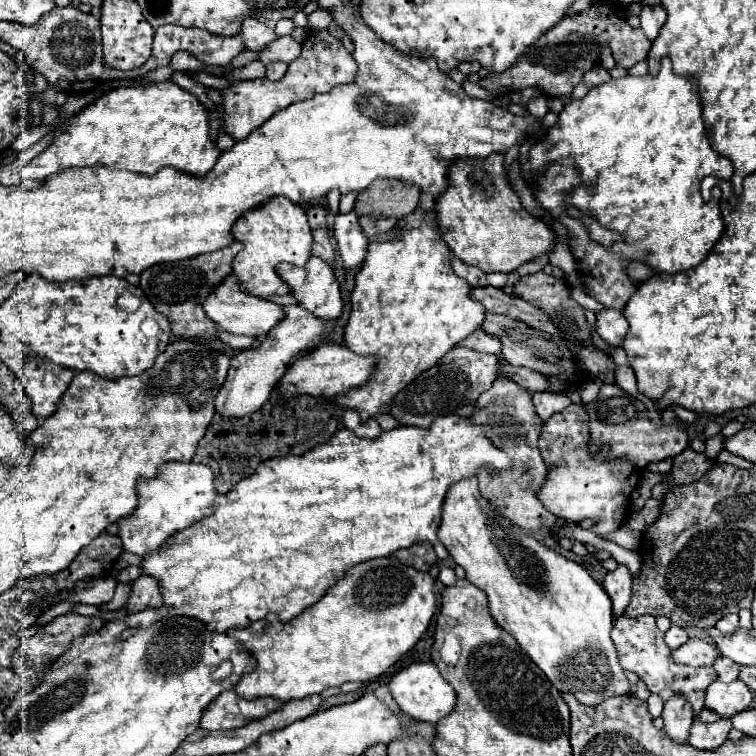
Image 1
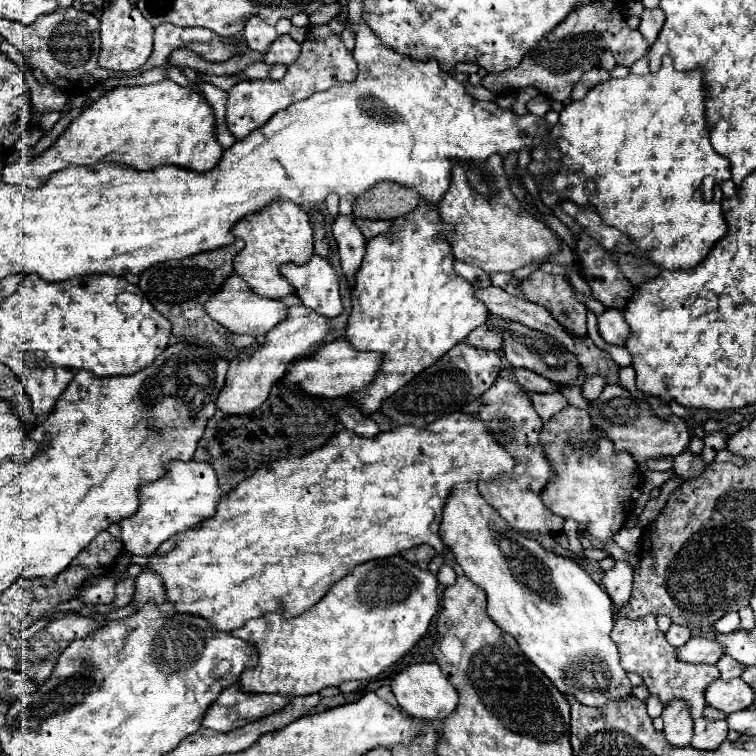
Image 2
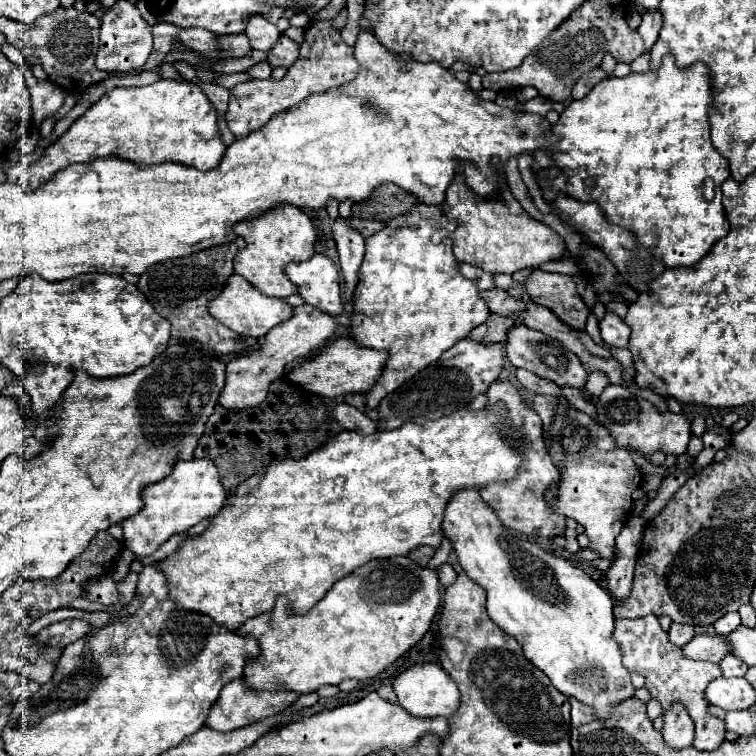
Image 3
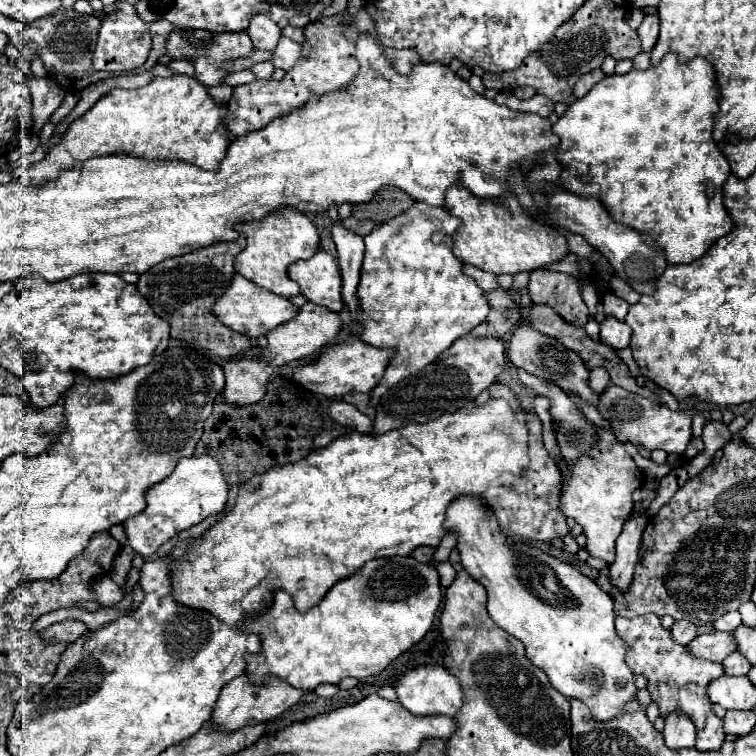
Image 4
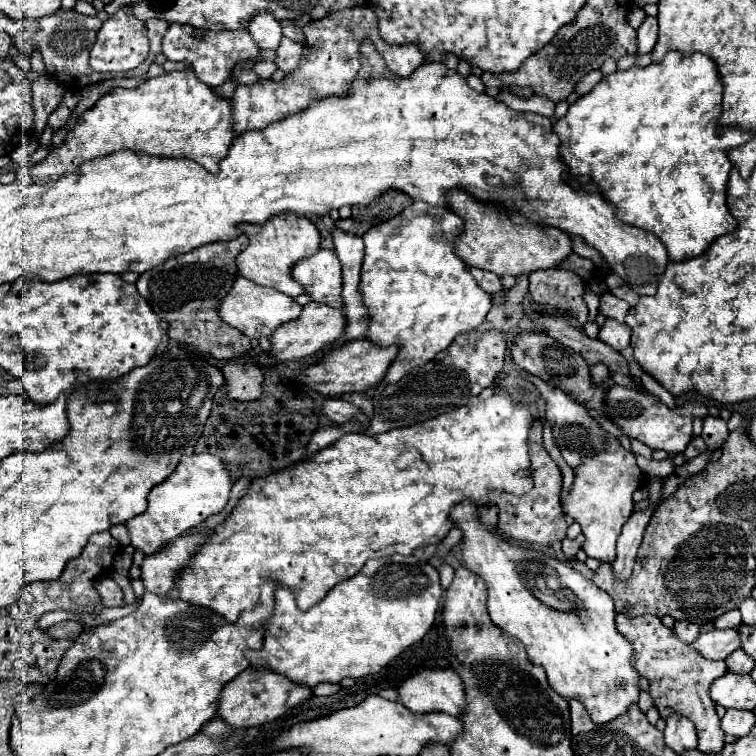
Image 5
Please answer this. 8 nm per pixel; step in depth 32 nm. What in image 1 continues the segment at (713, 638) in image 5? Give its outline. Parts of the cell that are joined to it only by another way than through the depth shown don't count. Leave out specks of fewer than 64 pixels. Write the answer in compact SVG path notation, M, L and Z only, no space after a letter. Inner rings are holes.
M700 638L688 640L672 654L672 658L678 664L688 664L688 666L712 666L718 656L720 656L718 646L714 642L700 640Z

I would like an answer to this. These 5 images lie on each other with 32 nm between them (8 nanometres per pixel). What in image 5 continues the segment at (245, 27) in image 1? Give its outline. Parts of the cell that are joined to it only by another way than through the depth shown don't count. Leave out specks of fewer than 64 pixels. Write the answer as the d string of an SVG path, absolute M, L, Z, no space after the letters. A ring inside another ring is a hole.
M270 12L256 14L250 20L248 32L256 40L256 44L260 44L260 48L276 50L278 44L280 44L280 40L282 40L282 26L280 26L280 22Z

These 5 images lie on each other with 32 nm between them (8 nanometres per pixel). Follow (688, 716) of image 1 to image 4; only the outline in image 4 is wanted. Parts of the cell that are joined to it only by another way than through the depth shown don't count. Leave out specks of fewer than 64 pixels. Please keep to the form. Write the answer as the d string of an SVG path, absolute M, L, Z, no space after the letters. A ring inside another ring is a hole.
M672 712L666 718L664 726L664 742L672 750L682 750L682 748L694 748L696 744L696 728L688 716L682 712Z

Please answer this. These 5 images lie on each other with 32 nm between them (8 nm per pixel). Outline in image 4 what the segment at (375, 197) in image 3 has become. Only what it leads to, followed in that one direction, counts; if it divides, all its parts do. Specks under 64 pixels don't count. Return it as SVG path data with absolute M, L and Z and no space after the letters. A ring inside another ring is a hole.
M384 188L384 192L378 192L368 204L352 206L352 216L358 220L372 220L382 224L398 216L412 204L414 200L406 192L400 192L398 188Z

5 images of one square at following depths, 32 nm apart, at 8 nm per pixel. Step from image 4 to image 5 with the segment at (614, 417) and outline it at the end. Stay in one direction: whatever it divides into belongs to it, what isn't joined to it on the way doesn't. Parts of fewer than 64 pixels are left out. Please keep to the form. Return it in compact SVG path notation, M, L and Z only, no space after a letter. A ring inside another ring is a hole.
M614 384L608 390L608 406L604 408L604 412L630 438L638 438L652 450L666 450L666 452L684 452L688 442L692 440L694 418L706 416L706 408L698 400L686 400L682 406L676 406L672 410L650 392L642 392L640 388L624 388L618 384Z

